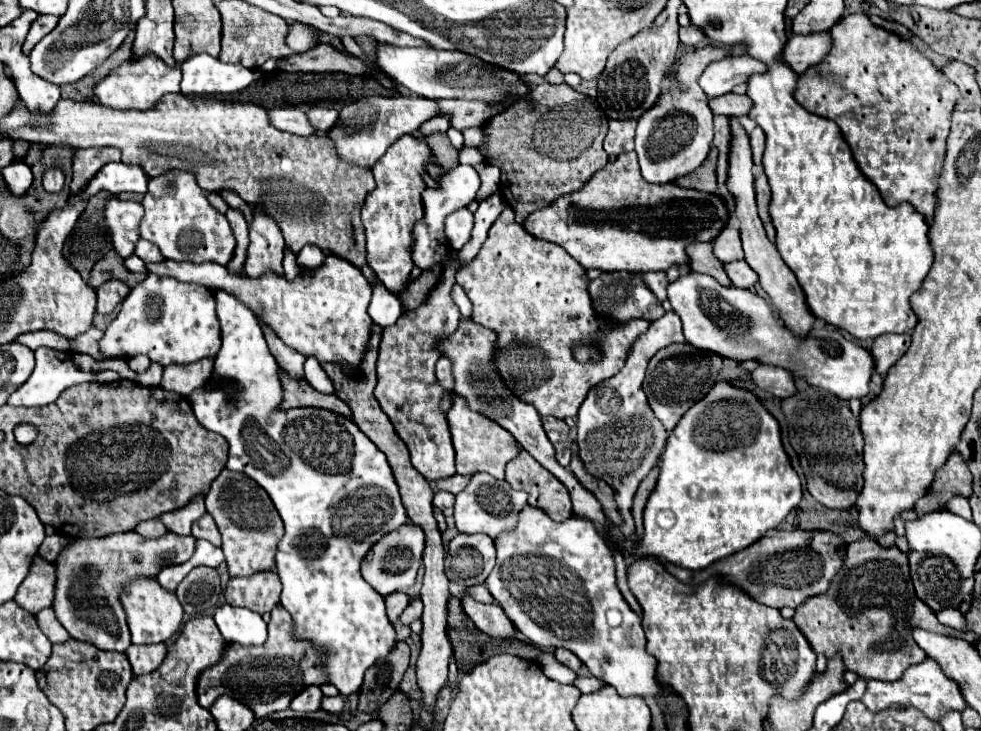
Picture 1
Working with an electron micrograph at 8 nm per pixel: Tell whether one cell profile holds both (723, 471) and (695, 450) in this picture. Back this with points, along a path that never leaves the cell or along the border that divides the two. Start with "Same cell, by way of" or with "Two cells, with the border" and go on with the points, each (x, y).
Same cell, by way of (709, 456)

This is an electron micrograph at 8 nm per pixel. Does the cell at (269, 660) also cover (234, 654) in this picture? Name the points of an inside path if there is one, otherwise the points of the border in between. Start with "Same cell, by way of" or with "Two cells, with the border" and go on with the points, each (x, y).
Same cell, by way of (251, 662)

